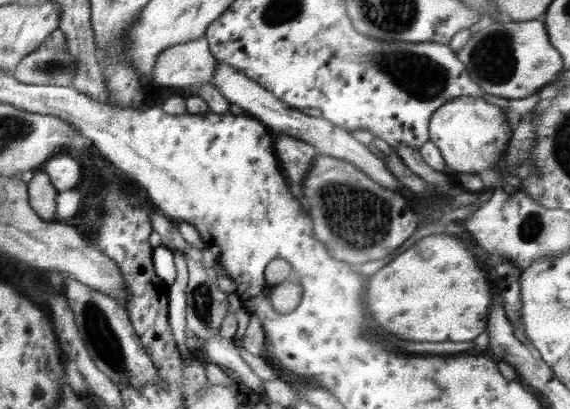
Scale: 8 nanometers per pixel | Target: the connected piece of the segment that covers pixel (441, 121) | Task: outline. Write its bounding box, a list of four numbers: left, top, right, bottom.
[429,96,512,176]

